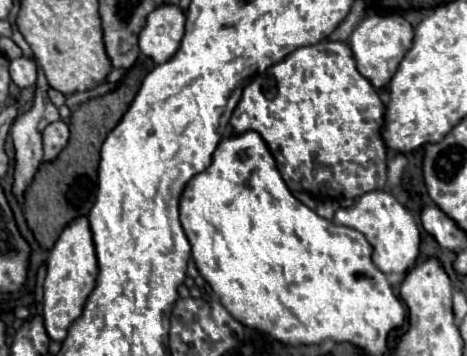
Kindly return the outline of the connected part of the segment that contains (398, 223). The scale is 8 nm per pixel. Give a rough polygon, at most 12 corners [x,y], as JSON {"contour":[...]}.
{"contour":[[384,190],[338,208],[334,224],[362,232],[384,274],[418,258],[412,214]]}

